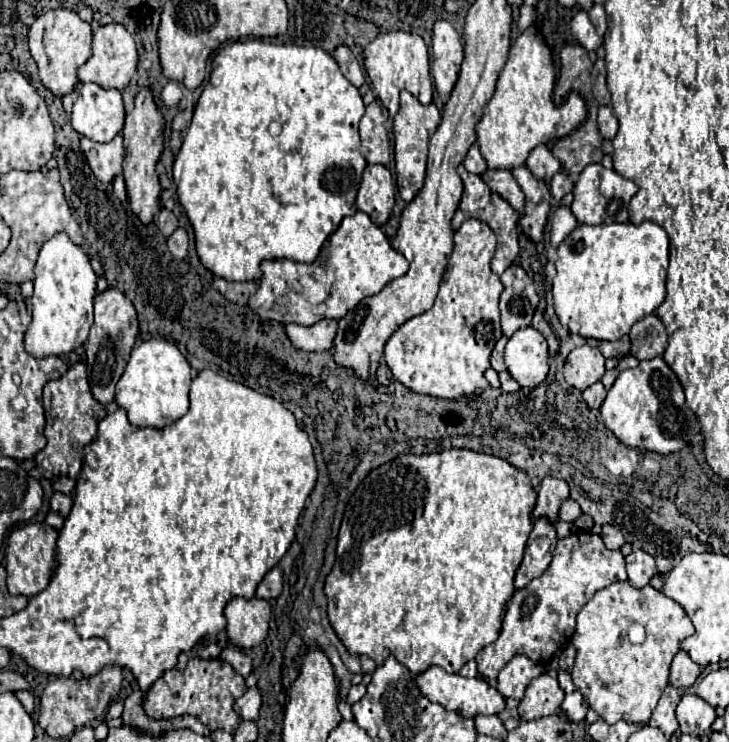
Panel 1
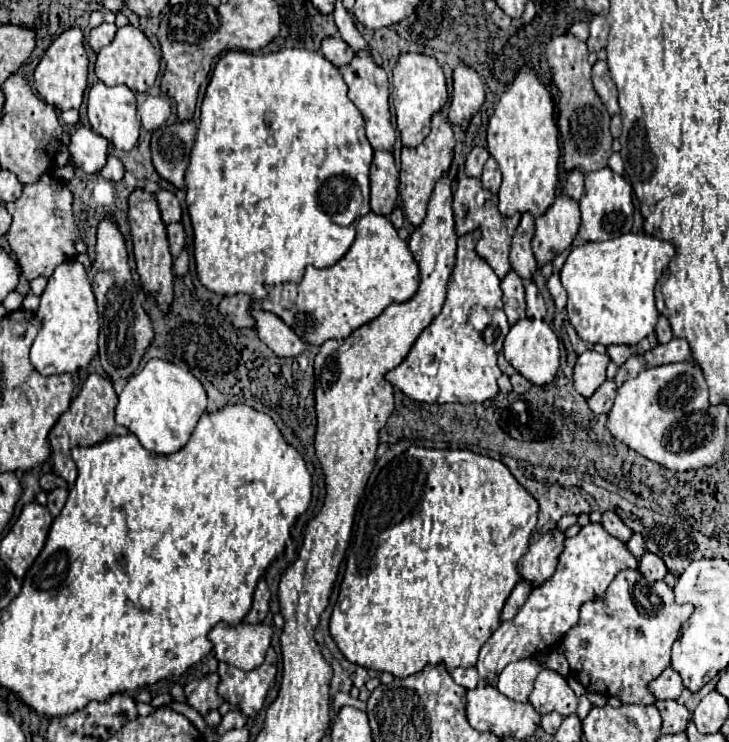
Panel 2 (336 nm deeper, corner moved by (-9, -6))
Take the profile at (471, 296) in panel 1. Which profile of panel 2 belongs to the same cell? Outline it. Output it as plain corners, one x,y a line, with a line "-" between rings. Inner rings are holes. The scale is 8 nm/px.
469,232
459,238
457,244
457,264
453,270
453,276
449,280
447,300
441,310
441,314
421,332
421,336
415,340
413,348
409,350
407,358
393,370
385,374
385,378
397,386
403,394
407,394
413,400
427,402
427,404
473,404
473,402
485,402
497,396
497,378
501,376
501,370
497,366
497,354
503,348
503,340
509,332
507,316
503,312
503,290
501,280
493,272
493,268
477,254
475,250
475,236

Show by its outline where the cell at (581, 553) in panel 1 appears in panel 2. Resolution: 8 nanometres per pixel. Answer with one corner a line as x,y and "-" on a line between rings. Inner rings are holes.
587,524
575,538
565,540
565,550
559,556
555,574
537,586
523,608
513,620
501,622
493,632
489,642
479,652
477,670
483,680
495,680
501,670
517,660
533,658
553,650
559,640
579,624
579,610
585,602
593,602
605,596
609,584
621,570
637,570
639,560
629,552
629,548
615,540
601,524

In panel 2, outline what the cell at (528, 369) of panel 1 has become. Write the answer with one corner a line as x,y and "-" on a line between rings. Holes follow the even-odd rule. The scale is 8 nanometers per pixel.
531,318
519,320
509,330
509,334
503,342
503,354
521,376
525,376
529,382
533,382
537,386
553,382
557,368
559,368
559,342
557,342
555,332
543,320
531,320

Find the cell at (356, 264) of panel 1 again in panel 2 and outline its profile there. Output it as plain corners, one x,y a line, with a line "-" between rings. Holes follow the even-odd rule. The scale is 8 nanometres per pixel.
365,214
357,220
357,238
349,252
329,268
308,266
299,284
269,285
267,298
261,302
261,310
277,314
287,326
291,326
309,346
321,346
329,338
347,338
359,326
377,318
389,304
409,300
419,286
419,268
413,254
407,248
407,242
399,238
393,224
379,214

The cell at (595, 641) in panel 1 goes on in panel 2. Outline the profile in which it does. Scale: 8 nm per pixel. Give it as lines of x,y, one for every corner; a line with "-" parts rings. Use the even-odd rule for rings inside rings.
623,570
607,588
607,596
597,602
587,602
581,608
579,626
571,628
563,638
565,644
565,658
571,668
571,676
585,686
589,692
597,692
603,696
619,698
621,704
639,704
639,706
653,706
655,696
649,690
649,682
655,680
665,668
671,666
671,646
679,636
683,622
691,616
691,604
677,604
673,600
673,590
663,582
647,584
639,570

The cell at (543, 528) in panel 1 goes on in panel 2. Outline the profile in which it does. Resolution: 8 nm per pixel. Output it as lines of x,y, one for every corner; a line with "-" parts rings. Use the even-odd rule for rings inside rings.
521,580
515,588
513,588
513,592
511,592
511,596
507,598
507,602
505,602
505,608
503,608
503,614
501,614
501,620
511,620
517,612
519,612
519,608
525,604
525,600
527,600
527,596
531,594
531,582
529,580

